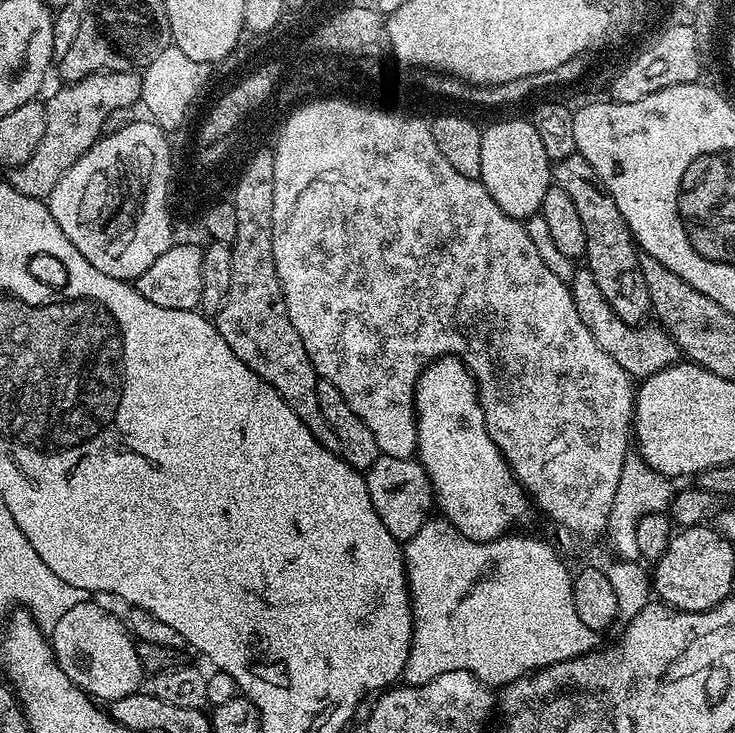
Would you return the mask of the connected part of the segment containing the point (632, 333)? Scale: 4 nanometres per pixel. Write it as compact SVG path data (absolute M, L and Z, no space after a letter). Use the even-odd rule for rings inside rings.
M587 266L577 267L573 271L570 287L574 298L574 310L578 310L578 318L582 318L586 330L594 334L594 342L598 342L598 346L602 346L602 350L606 350L606 354L610 354L610 358L614 358L614 362L618 362L618 366L622 366L622 370L626 370L629 376L633 378L653 376L658 374L658 370L669 368L681 359L682 353L674 338L659 323L628 324L622 318L618 318L610 302L606 302L602 290L598 290L598 286L592 280Z

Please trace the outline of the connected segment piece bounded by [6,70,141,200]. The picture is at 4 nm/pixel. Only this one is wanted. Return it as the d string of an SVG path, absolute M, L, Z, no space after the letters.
M139 71L131 72L99 72L90 74L81 80L65 83L52 97L47 97L44 109L46 110L46 130L34 154L29 160L22 162L22 166L11 169L6 179L22 194L35 200L44 200L58 182L62 182L62 174L95 146L102 133L100 127L114 110L133 107L140 99Z

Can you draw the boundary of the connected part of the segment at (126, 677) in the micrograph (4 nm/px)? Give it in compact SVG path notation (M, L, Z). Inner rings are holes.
M89 602L74 606L74 610L66 610L66 614L62 614L62 618L58 618L58 622L51 625L50 643L61 670L93 700L111 702L141 691L143 684L140 683L146 680L146 673L142 662L138 662L137 641L129 632L127 623L121 617L119 620L114 613L107 612L102 605Z

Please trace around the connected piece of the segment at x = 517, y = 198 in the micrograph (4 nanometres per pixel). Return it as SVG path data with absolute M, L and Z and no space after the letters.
M531 119L500 120L497 124L485 127L482 131L482 170L480 183L486 186L490 198L498 202L506 214L521 222L527 221L529 216L537 215L542 206L544 191L550 187L550 161L546 150L542 150L542 138L538 138L538 130L533 126Z

